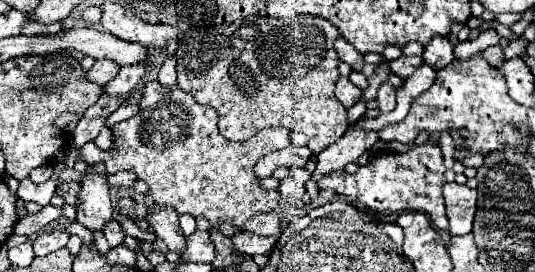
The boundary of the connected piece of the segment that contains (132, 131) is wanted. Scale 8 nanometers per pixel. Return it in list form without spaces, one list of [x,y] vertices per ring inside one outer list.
[[[158,80],[146,82],[142,88],[140,98],[140,110],[130,120],[118,122],[112,128],[112,148],[100,150],[94,142],[76,148],[66,146],[62,154],[58,154],[58,172],[54,170],[54,180],[58,174],[66,168],[72,168],[78,160],[84,160],[86,164],[94,166],[104,162],[106,174],[116,174],[120,170],[132,170],[138,174],[140,180],[144,180],[150,186],[150,192],[146,194],[146,206],[172,206],[178,214],[192,214],[192,216],[204,216],[212,226],[218,226],[222,220],[242,228],[246,220],[250,220],[258,212],[272,212],[278,208],[280,192],[278,190],[264,190],[260,186],[260,178],[254,174],[254,164],[264,158],[266,154],[274,150],[282,150],[290,144],[290,130],[286,128],[264,128],[256,136],[244,140],[244,142],[230,142],[218,132],[218,114],[214,108],[204,106],[196,102],[188,92],[174,86],[162,86]]]

